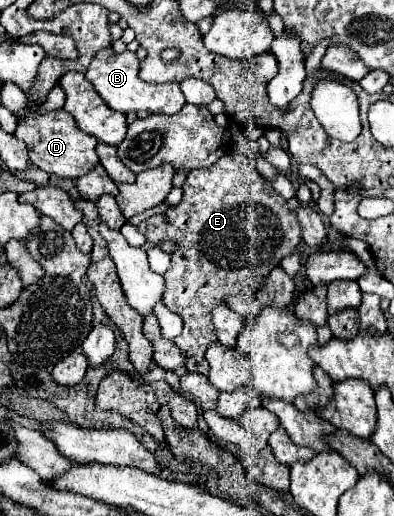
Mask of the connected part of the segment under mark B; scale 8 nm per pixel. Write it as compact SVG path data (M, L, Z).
M104 48L96 54L96 58L92 60L86 78L94 84L94 88L98 90L98 94L104 98L104 102L122 114L128 112L150 112L150 114L176 114L184 104L184 94L180 90L180 82L170 82L166 86L156 86L156 84L148 84L144 80L138 78L138 68L140 68L140 60L136 58L136 52L122 52L118 56L114 56L112 48Z

